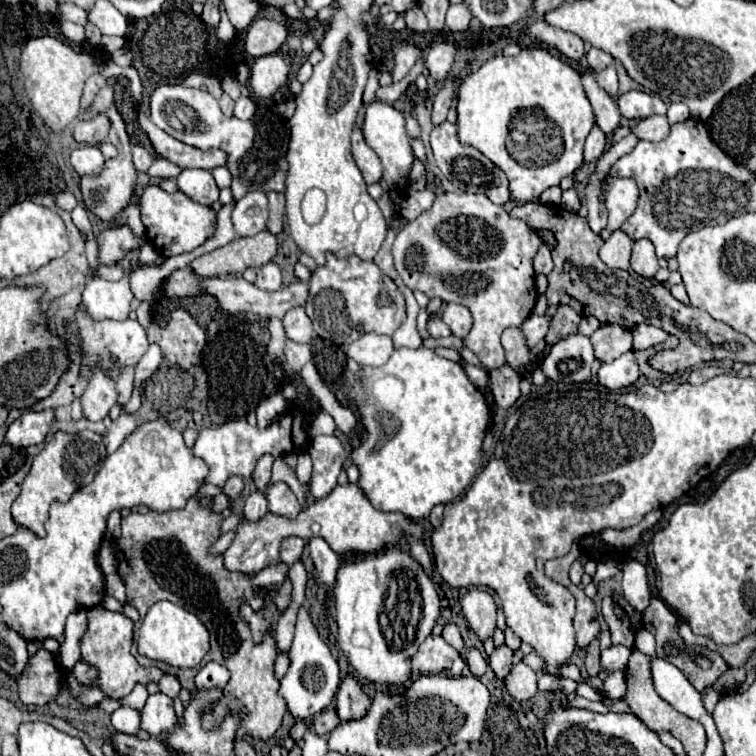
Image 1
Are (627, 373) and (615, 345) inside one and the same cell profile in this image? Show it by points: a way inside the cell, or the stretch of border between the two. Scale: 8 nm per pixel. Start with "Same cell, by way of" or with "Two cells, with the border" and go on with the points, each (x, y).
Two cells, with the border (603, 363), (613, 362), (614, 360), (616, 360), (616, 358), (622, 356), (622, 354), (631, 351)

